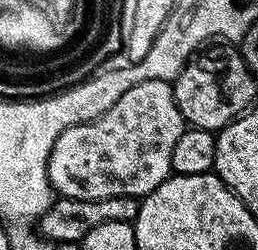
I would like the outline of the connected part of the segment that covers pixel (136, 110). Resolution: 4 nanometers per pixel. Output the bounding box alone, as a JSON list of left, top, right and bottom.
[48,79,186,199]

